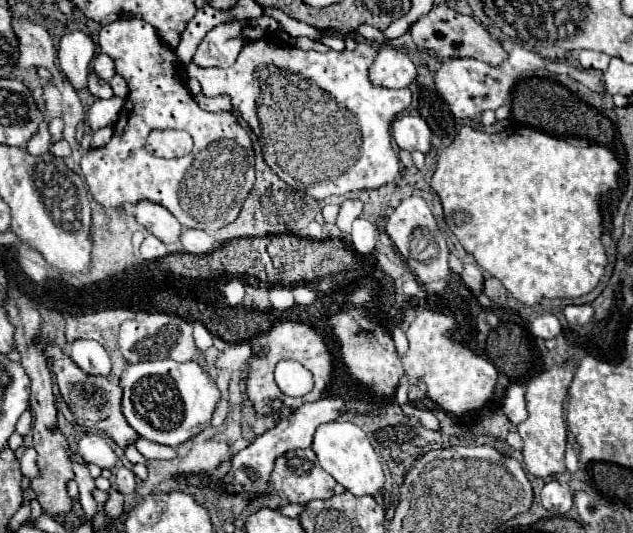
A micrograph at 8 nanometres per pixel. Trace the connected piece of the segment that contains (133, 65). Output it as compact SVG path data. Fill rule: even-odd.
M133 18L127 22L115 20L111 24L105 24L101 26L97 40L99 50L115 62L115 72L125 78L129 94L125 98L125 106L121 110L117 126L113 128L113 138L109 144L87 150L81 160L81 170L85 174L85 182L93 200L105 208L135 206L141 200L149 200L167 208L187 228L213 232L229 226L239 216L243 202L255 184L255 152L247 126L239 124L233 112L207 112L199 108L185 80L181 78L181 70L185 70L185 66L177 60L175 50L163 44L157 30L145 20ZM155 128L179 128L189 132L195 142L193 150L189 155L177 159L157 158L149 154L145 149L145 138Z

